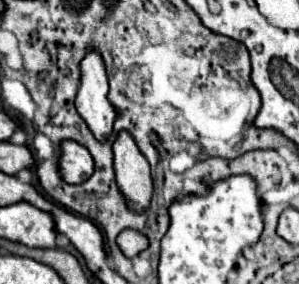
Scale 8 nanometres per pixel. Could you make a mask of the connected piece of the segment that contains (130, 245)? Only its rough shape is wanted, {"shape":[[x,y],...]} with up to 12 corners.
{"shape":[[132,229],[116,239],[126,257],[136,257],[148,247],[148,239]]}

